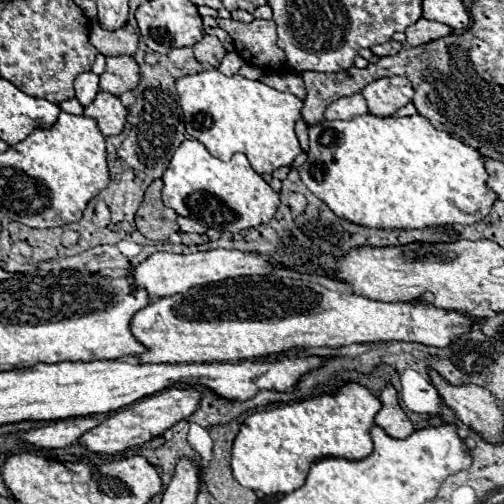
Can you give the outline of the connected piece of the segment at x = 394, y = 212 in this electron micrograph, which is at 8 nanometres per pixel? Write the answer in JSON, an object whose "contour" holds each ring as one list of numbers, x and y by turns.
{"contour":[[366,113,366,115,354,117,350,121,320,121,318,125,312,125,310,127,308,135,310,135,310,151,308,151,306,163,298,169,300,171,300,177,302,177,304,185,318,199,322,199,338,217,344,217,344,219,348,219,352,223,366,225,366,227,374,227,374,229,424,229,424,227,438,227,438,225,452,225,452,223,470,225,470,223,476,223,476,221,484,219,492,211,494,201,498,199,496,193,486,185,488,171,484,167,482,155,474,147,468,147,466,143,460,143,456,137,448,135,446,131,436,129,420,113,416,113,412,117,376,117,372,113]]}

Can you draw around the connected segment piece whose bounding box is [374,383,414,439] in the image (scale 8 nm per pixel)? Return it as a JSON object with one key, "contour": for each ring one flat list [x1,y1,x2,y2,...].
{"contour":[[390,383,384,385,384,389,380,393,380,401,382,401,382,409,378,411,378,415,374,419,376,425,380,425,390,437,396,437,396,439,408,437,414,431,414,425,406,417,404,409,400,407,398,393]]}

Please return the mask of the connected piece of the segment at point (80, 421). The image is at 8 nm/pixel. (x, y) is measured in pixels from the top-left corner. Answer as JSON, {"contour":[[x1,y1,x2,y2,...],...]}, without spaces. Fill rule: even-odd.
{"contour":[[74,417,74,419,62,419,52,421,42,429,32,429,24,435,24,441,44,447,44,449,58,449,68,447,80,439,80,435,88,433,92,427,98,427,100,421,94,417]]}

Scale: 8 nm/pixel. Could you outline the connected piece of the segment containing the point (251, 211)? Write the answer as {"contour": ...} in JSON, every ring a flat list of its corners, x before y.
{"contour":[[196,139,180,143,162,181,162,201,166,207,216,231,238,233,242,229,268,223,280,205,278,193,252,169,244,153,236,153,228,163,224,163,212,157]]}

